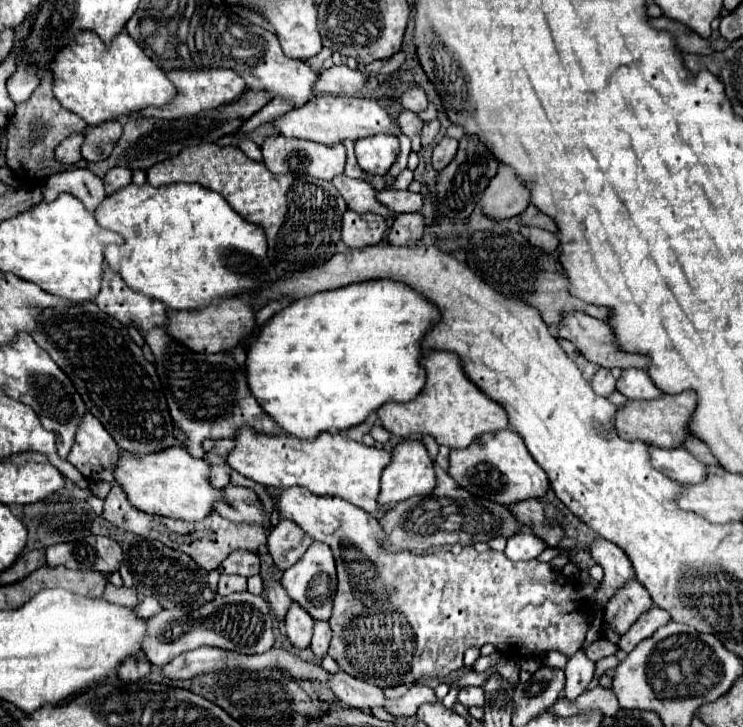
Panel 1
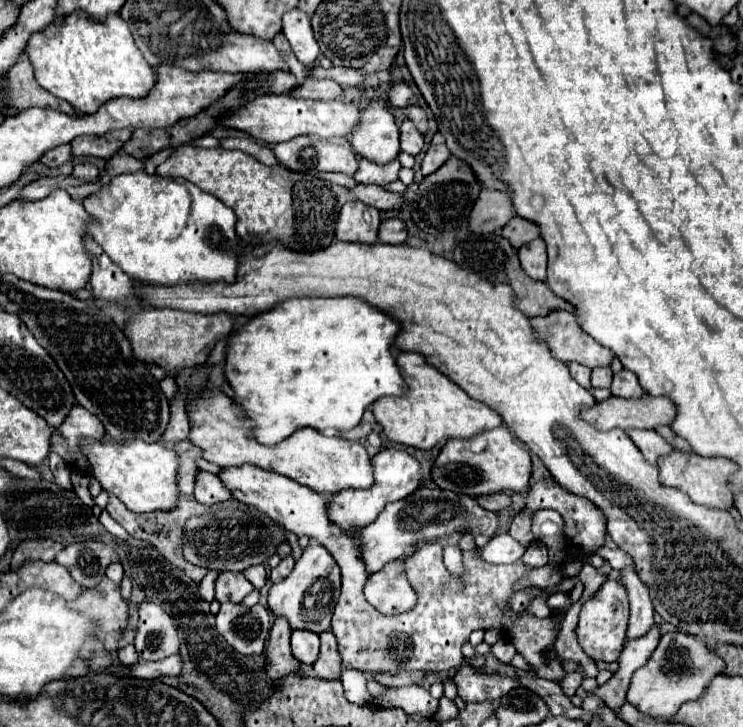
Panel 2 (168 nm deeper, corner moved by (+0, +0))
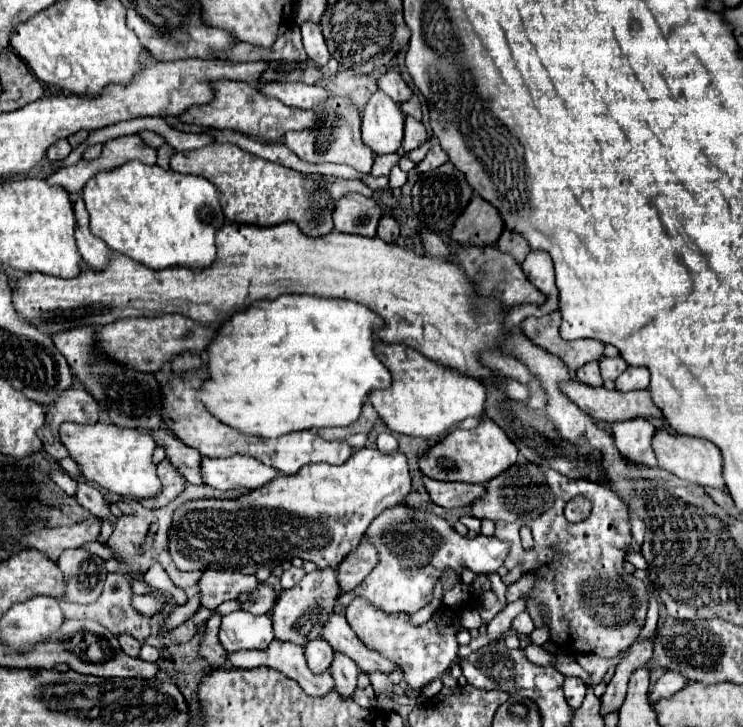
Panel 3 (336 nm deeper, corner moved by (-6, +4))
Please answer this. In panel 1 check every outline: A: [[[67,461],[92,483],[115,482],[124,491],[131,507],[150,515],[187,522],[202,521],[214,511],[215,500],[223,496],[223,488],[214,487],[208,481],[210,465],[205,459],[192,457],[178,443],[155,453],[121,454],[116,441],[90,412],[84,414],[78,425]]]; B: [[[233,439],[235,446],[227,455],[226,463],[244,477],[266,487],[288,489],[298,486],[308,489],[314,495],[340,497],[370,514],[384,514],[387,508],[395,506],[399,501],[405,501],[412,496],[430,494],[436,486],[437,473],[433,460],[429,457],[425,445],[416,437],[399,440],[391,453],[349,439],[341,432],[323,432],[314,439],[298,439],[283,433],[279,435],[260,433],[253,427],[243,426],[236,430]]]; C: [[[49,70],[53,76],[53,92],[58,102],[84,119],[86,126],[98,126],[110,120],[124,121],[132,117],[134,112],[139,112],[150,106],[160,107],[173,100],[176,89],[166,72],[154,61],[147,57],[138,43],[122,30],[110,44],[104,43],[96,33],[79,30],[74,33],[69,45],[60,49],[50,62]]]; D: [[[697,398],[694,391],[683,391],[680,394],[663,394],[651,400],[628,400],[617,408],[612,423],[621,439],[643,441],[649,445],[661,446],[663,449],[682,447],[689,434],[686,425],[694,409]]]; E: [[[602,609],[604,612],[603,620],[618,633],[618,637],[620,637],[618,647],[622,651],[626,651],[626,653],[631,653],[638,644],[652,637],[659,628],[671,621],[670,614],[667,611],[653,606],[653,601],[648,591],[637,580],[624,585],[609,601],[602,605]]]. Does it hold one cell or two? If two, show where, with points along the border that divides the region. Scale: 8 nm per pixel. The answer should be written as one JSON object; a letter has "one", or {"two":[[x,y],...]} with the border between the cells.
{"A":{"two":[[121,454],[115,460],[113,466],[114,481]]},"B":{"two":[[391,453],[389,461],[381,470],[380,487],[377,495],[377,501],[386,508]]},"C":"one","D":"one","E":{"two":[[653,606],[644,612],[621,638]]}}

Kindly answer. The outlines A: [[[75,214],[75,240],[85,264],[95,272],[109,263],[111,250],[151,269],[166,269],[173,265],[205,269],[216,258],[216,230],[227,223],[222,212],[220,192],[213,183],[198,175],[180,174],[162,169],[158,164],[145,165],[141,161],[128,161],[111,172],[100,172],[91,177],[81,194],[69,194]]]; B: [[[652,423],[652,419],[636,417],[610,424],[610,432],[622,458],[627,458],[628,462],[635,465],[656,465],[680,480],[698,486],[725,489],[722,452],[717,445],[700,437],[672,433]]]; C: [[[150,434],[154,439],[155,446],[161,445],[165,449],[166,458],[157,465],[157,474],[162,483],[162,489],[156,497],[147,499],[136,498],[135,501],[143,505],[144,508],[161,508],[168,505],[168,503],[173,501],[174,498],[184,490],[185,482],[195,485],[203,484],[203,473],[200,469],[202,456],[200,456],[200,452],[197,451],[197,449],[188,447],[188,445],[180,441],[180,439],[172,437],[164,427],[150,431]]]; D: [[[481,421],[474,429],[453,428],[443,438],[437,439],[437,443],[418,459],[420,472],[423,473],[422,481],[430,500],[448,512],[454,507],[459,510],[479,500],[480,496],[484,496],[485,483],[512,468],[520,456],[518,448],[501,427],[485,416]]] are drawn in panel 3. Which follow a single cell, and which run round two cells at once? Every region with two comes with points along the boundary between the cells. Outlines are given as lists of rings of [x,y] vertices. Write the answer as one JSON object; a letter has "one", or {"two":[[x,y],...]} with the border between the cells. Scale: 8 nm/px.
{"A":{"two":[[81,193],[88,214],[89,230],[100,238],[110,250]]},"B":{"two":[[658,426],[650,443],[656,464]]},"C":{"two":[[165,460],[172,465],[185,481]]},"D":{"two":[[423,474],[436,480],[484,484]]}}

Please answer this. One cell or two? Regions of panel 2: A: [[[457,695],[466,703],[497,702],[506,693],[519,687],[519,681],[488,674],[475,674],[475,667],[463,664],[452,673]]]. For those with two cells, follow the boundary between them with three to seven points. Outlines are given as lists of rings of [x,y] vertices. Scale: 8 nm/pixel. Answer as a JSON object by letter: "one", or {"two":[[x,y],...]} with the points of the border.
{"A":"one"}

